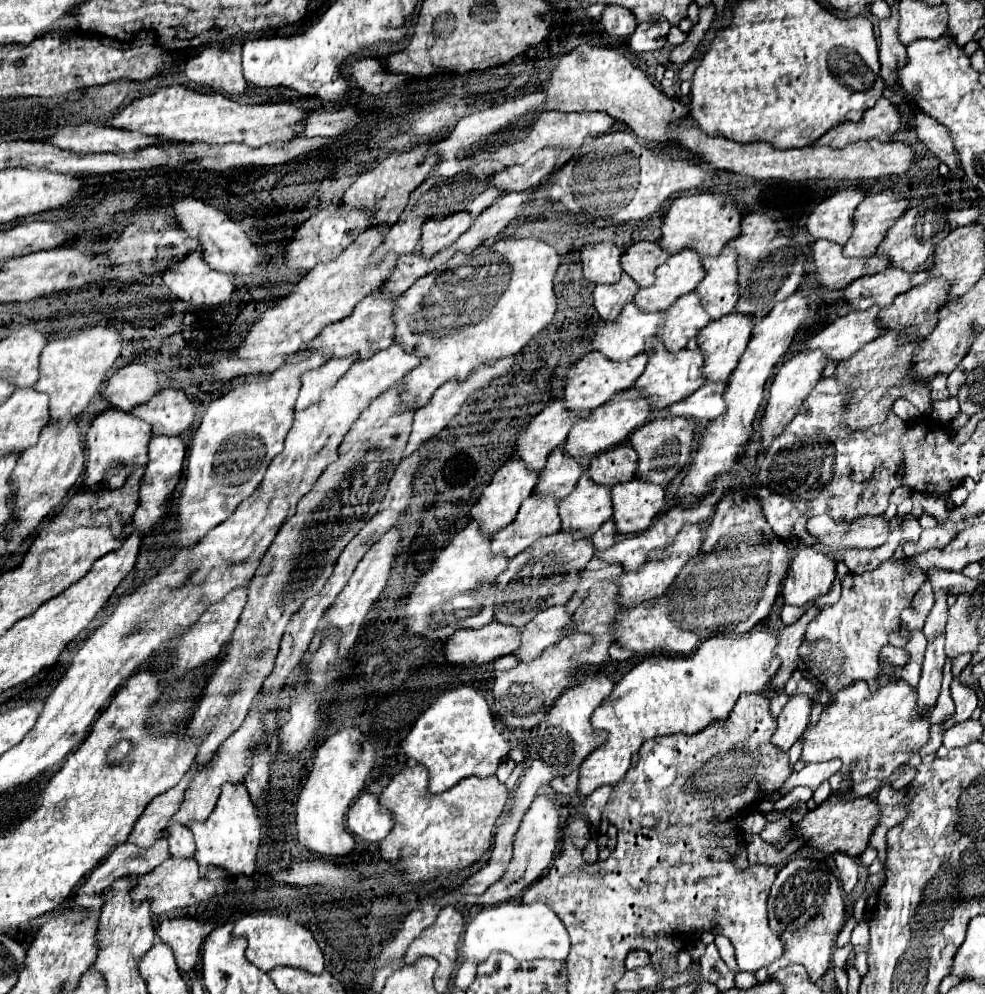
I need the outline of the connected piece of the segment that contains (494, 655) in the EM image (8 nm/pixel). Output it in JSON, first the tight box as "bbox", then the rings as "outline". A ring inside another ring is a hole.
{"bbox":[444,620,518,666],"outline":[[[496,620],[488,622],[486,626],[478,628],[478,630],[470,630],[470,628],[464,628],[464,630],[456,630],[448,642],[444,644],[444,656],[450,664],[454,666],[460,666],[460,664],[484,664],[484,662],[492,662],[492,660],[498,660],[506,654],[512,654],[516,648],[518,648],[518,628],[514,626],[504,626]]]}

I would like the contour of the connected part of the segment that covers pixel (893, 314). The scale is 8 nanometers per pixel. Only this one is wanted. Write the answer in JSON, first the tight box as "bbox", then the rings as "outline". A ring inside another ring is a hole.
{"bbox":[878,278,948,338],"outline":[[[930,278],[928,282],[912,288],[910,292],[896,296],[896,300],[890,308],[882,308],[882,312],[878,312],[880,328],[896,330],[902,338],[924,338],[924,336],[928,336],[934,330],[934,324],[938,318],[938,308],[946,302],[946,292],[948,292],[946,280]]]}

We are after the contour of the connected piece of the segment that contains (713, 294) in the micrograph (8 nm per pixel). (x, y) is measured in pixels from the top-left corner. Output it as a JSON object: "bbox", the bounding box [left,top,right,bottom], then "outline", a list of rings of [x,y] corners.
{"bbox":[696,246,738,320],"outline":[[[726,246],[718,256],[702,258],[702,266],[706,276],[696,286],[696,294],[710,318],[720,320],[734,312],[738,302],[738,266],[734,248]]]}

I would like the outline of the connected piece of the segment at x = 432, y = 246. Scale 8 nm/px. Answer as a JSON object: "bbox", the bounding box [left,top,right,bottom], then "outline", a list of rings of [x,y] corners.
{"bbox":[420,212,472,258],"outline":[[[456,212],[442,220],[424,222],[422,236],[420,236],[420,242],[422,242],[420,254],[424,258],[434,256],[442,248],[446,248],[454,240],[458,240],[458,236],[462,236],[470,228],[470,224],[472,224],[472,216],[468,212]]]}

